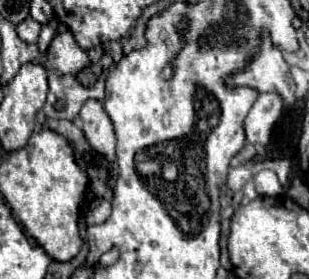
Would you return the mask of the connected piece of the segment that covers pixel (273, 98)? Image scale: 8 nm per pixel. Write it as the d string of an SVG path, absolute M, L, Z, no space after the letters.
M261 93L245 119L247 142L253 145L269 145L273 127L281 119L281 113L283 113L281 97L277 93Z

